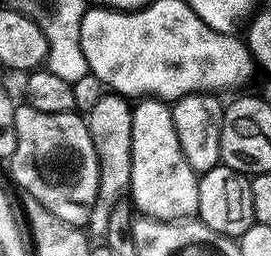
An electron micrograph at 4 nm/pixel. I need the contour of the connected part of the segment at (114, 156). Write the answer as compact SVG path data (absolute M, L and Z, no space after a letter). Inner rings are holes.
M112 92L102 93L99 104L87 112L91 144L95 144L95 156L99 160L99 196L89 217L87 230L90 235L104 235L108 228L109 217L119 206L121 197L129 194L131 180L131 128L133 127L133 106L128 97Z

